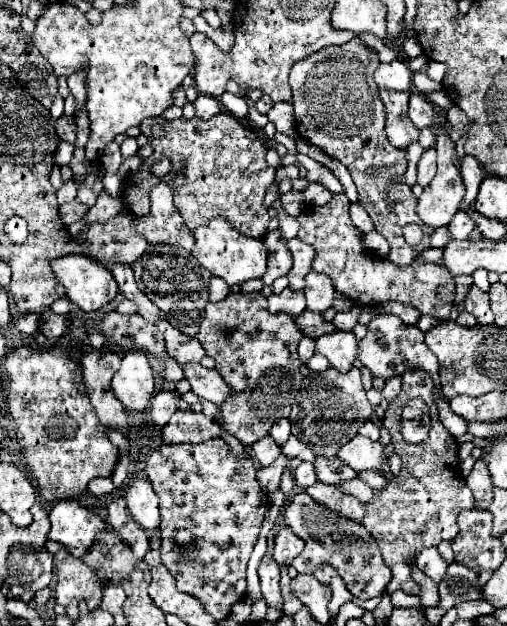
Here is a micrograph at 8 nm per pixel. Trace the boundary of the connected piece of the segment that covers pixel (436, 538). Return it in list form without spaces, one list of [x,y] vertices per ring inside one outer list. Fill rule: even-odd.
[[[409,370],[403,376],[403,390],[397,398],[389,402],[385,410],[383,426],[391,434],[391,446],[401,458],[401,472],[385,484],[381,490],[373,490],[373,498],[363,504],[365,516],[363,526],[377,540],[385,564],[391,568],[393,578],[387,586],[387,592],[403,590],[407,594],[417,594],[419,586],[411,578],[411,564],[415,564],[417,552],[429,546],[437,546],[441,540],[453,540],[459,532],[457,516],[461,510],[475,508],[473,494],[459,474],[459,442],[445,430],[437,412],[433,410],[429,438],[417,446],[411,446],[401,436],[401,410],[409,396],[419,396],[431,400],[433,380],[423,370]]]

